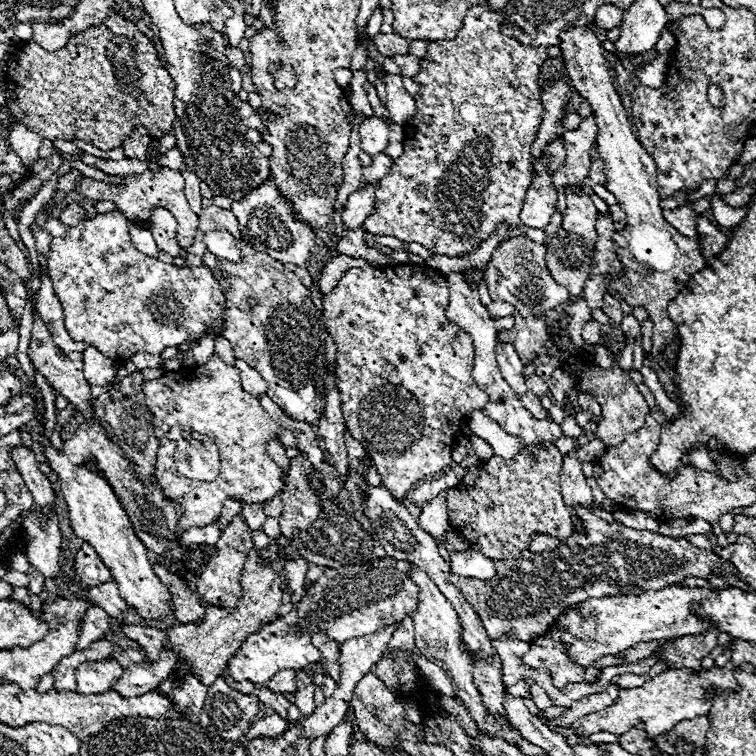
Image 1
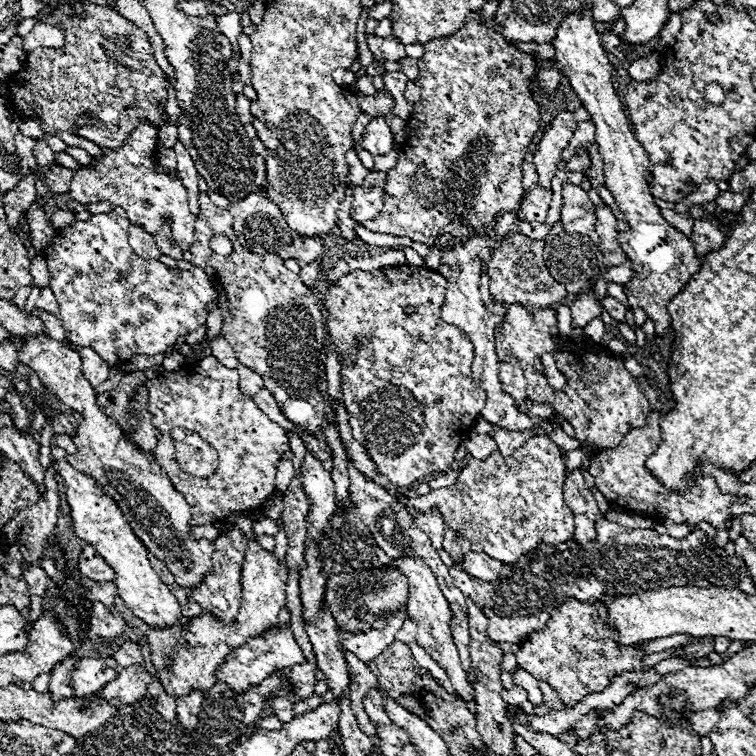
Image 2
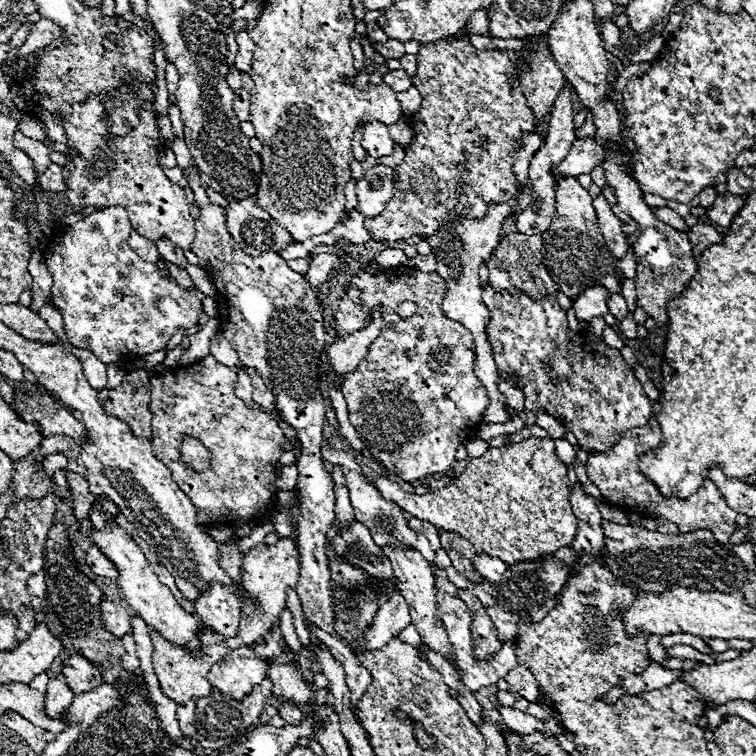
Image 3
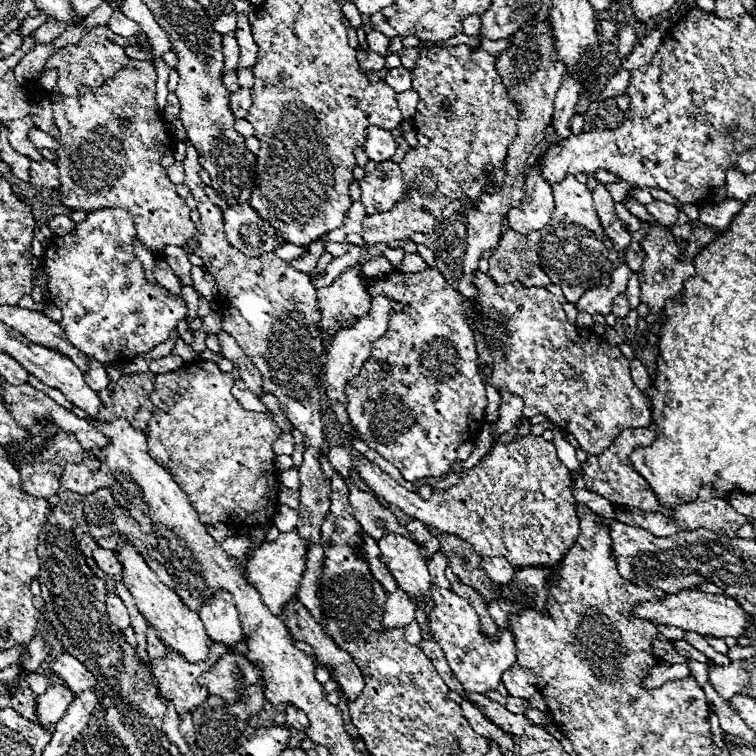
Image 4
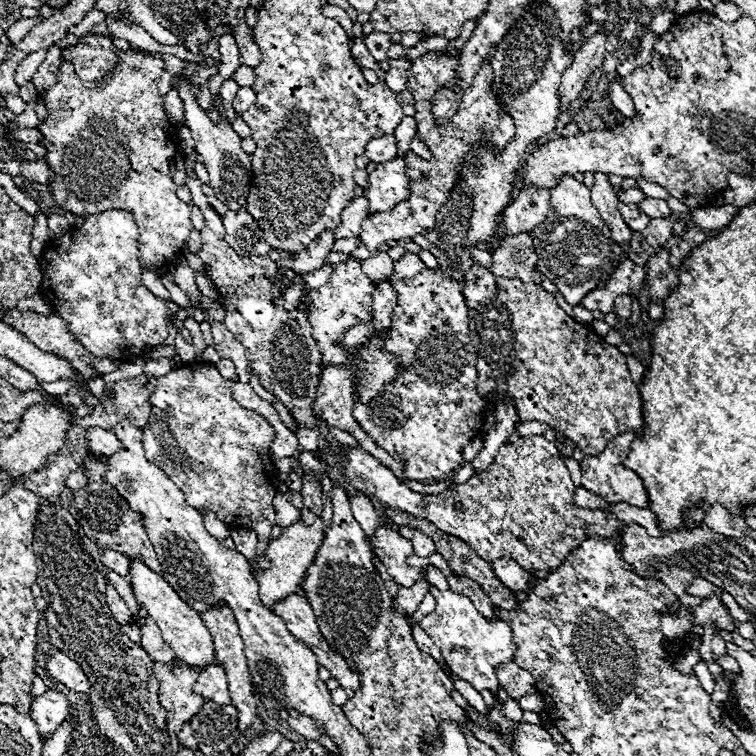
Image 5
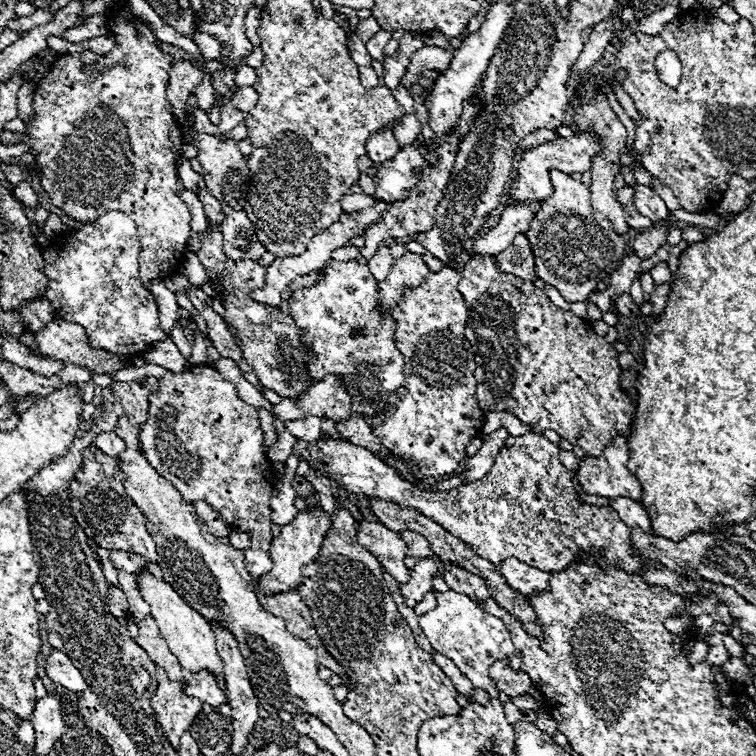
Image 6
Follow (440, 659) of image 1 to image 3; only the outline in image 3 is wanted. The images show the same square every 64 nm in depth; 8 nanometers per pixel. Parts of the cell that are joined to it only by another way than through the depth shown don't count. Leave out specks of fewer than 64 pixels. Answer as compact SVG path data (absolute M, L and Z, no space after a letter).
M386 546L382 550L392 562L394 578L398 578L398 588L402 590L402 596L406 598L406 604L410 606L410 618L412 618L412 624L416 624L416 628L420 632L422 646L430 648L436 654L442 654L452 664L454 650L450 648L450 640L448 640L448 634L444 630L442 620L436 616L438 598L436 598L436 582L434 582L434 574L430 570L430 564L416 550L408 550L408 548L400 548L400 546L396 546L396 548Z

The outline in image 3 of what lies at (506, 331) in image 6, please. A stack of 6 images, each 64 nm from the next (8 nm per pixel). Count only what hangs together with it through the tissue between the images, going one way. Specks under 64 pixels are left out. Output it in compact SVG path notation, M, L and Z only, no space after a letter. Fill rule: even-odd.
M490 286L482 294L484 306L490 310L490 324L488 324L488 340L494 350L498 370L518 372L522 378L522 390L526 396L526 412L544 408L550 416L560 420L566 428L570 428L580 444L582 450L590 454L598 454L610 450L620 434L626 430L646 426L652 416L652 406L648 396L644 394L640 382L636 380L632 368L624 362L620 350L608 348L600 338L594 338L588 332L574 334L568 324L566 316L560 310L556 298L546 298L544 302L534 302L528 296L512 296L512 294L496 294ZM544 360L550 362L552 372L544 370ZM552 376L558 378L558 384L552 384Z

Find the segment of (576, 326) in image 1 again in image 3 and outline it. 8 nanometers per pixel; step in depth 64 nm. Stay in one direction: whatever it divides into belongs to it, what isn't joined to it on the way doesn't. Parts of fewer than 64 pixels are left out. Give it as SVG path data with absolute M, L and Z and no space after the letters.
M596 286L596 288L590 288L584 294L580 294L572 302L572 308L574 308L578 322L590 320L594 316L604 316L608 312L608 306L606 306L608 298L610 298L610 294L604 286Z

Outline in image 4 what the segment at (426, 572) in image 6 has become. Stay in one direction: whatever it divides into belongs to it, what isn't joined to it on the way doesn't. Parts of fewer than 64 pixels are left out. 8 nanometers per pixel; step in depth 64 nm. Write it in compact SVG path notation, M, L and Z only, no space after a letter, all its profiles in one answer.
M396 590L394 594L388 594L384 614L382 614L382 626L384 628L404 628L414 620L414 602L406 596L404 590Z

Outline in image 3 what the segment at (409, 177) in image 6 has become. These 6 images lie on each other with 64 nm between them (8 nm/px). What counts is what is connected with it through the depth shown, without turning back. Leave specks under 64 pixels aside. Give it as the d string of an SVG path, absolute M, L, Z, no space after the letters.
M374 166L356 184L356 210L364 218L378 216L394 194L394 170L388 166Z

